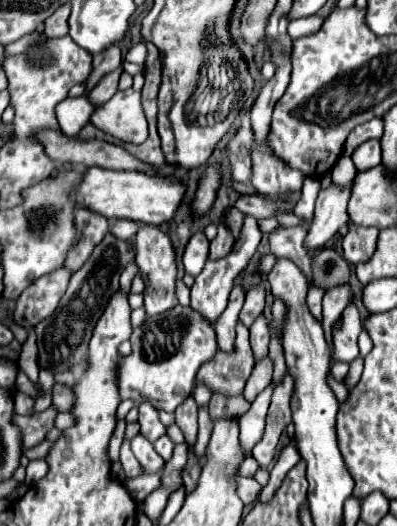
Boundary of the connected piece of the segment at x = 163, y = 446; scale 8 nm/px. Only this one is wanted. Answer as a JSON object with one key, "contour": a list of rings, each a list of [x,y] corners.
{"contour":[[[161,436],[159,440],[153,442],[153,448],[157,450],[157,454],[159,454],[163,460],[169,460],[169,458],[171,458],[173,446],[175,446],[175,444],[169,440],[169,436]]]}

